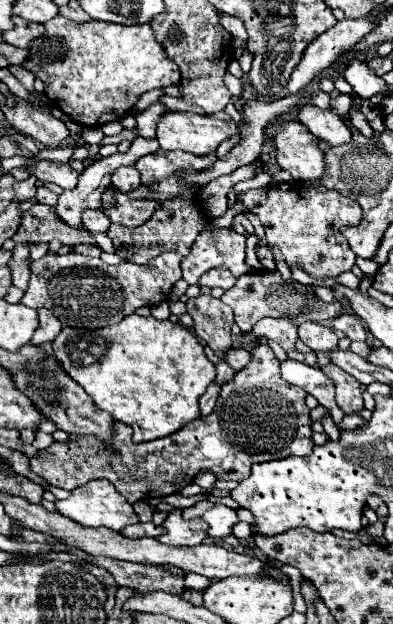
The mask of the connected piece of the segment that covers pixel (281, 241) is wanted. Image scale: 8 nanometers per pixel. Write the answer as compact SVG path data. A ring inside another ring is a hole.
M296 184L288 192L282 192L274 186L248 190L242 192L238 200L246 210L260 218L266 230L268 246L278 248L290 268L302 268L312 278L336 278L342 272L352 270L356 254L350 250L348 242L340 234L342 226L360 224L362 210L352 198L340 194L338 190L328 190L324 186Z

